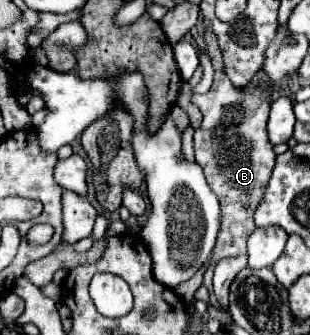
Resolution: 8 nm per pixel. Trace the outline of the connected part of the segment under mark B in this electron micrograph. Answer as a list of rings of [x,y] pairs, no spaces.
[[[205,33],[209,45],[209,55],[215,67],[215,81],[205,95],[193,95],[195,103],[203,113],[203,123],[195,131],[195,161],[203,167],[211,191],[221,203],[221,229],[217,235],[217,245],[213,249],[213,259],[205,271],[203,285],[211,287],[213,265],[223,257],[237,257],[245,253],[247,237],[255,229],[253,213],[261,201],[263,189],[271,177],[275,165],[275,153],[267,139],[267,117],[269,117],[269,95],[265,87],[253,87],[249,91],[235,89],[223,71],[221,51],[215,37]]]

